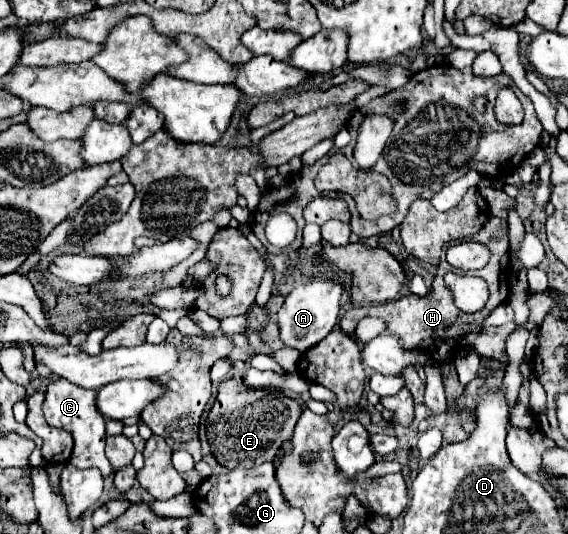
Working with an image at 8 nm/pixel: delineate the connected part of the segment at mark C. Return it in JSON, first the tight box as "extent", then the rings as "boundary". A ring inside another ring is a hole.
{"extent":[44,378,112,478],"boundary":[[[54,378],[46,386],[46,400],[44,400],[44,418],[50,426],[66,428],[74,438],[74,450],[70,456],[70,464],[76,468],[92,468],[96,466],[104,478],[112,472],[112,464],[104,456],[104,442],[106,442],[106,420],[98,412],[98,406],[94,404],[96,392],[80,388],[68,380]]]}

